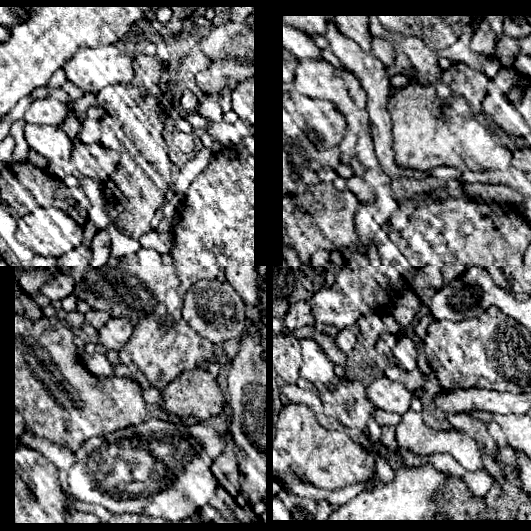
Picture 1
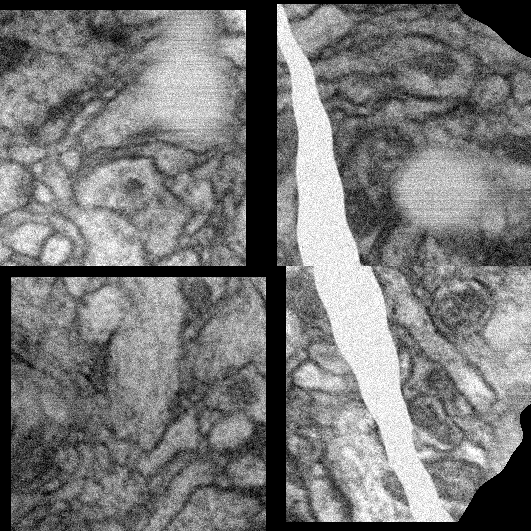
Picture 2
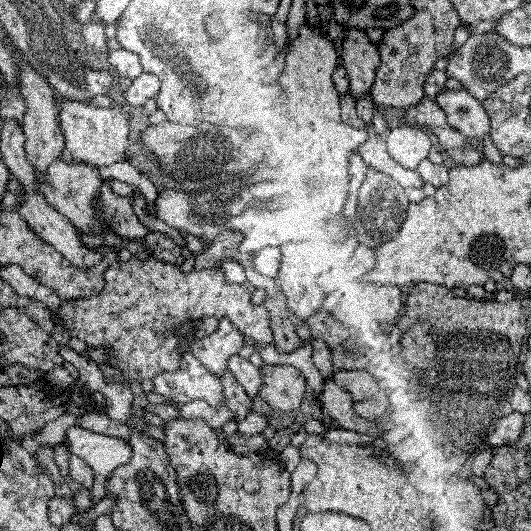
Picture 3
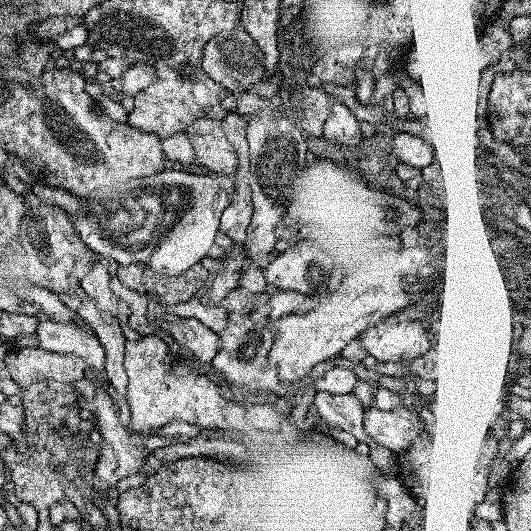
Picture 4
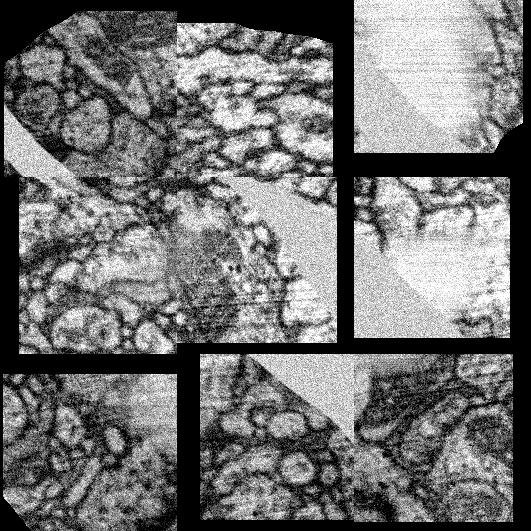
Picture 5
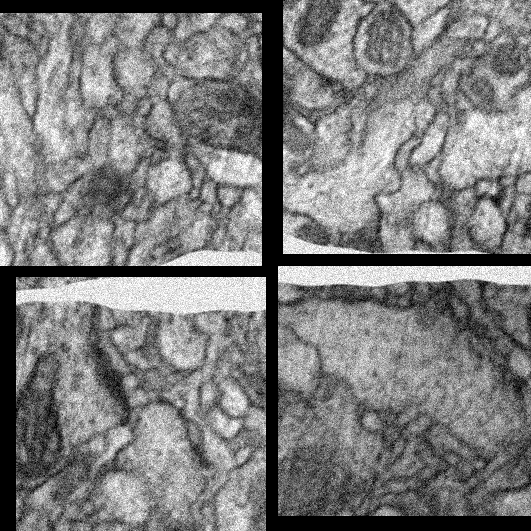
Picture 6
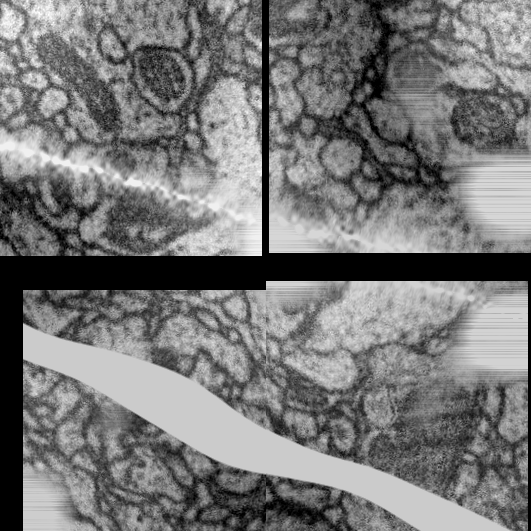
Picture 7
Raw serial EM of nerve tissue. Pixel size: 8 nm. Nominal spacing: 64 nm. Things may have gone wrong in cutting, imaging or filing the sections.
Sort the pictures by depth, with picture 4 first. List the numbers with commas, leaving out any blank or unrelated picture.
4, 1, 2, 5, 6, 7, 3

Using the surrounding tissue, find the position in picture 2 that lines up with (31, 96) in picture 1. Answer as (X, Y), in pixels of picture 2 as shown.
(77, 248)

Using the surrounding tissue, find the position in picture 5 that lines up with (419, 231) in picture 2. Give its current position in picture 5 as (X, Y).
(450, 420)

